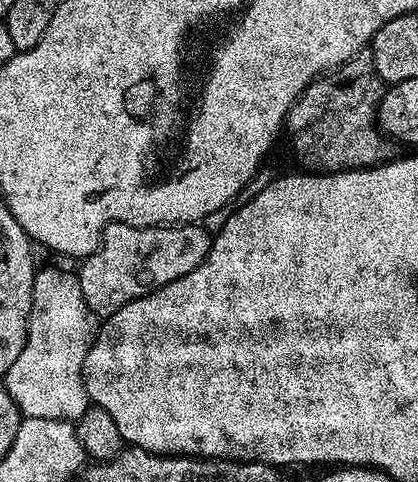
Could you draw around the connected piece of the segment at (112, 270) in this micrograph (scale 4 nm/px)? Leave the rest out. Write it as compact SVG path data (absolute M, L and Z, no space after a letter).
M113 222L105 229L105 237L101 245L91 254L85 255L80 263L81 270L76 271L79 284L83 288L83 300L87 300L89 311L98 319L110 318L123 304L131 304L131 300L139 300L175 280L179 276L187 276L187 272L195 272L199 264L209 255L211 241L210 231L204 230L201 224L178 224L176 226L128 226L122 222Z

